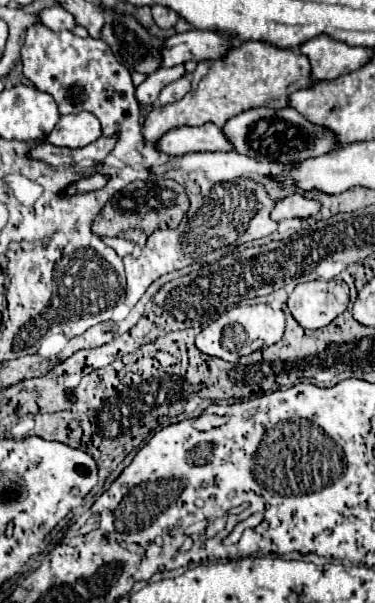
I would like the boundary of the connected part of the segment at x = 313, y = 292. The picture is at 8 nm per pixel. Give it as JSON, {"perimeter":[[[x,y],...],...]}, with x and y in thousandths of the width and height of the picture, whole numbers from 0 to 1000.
{"perimeter":[[[899,466],[797,469],[765,496],[787,532],[813,546],[877,539],[931,506],[931,476]]]}

